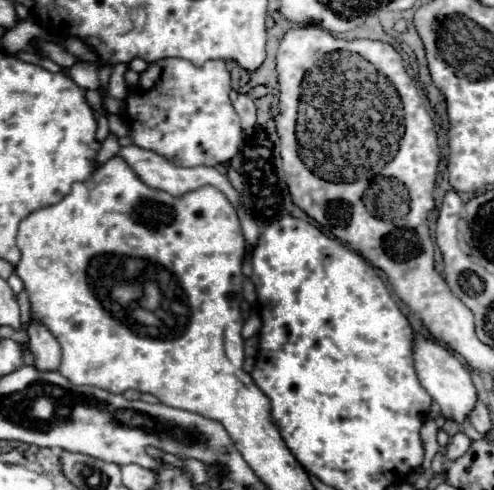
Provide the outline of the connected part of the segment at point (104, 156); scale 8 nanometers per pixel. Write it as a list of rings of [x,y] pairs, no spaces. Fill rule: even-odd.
[[[110,132],[110,134],[108,134],[108,138],[102,142],[102,150],[100,150],[100,154],[96,156],[96,162],[98,162],[98,164],[104,164],[104,162],[106,162],[108,158],[112,158],[118,150],[120,150],[118,138],[116,138],[116,134],[114,134],[114,132]]]

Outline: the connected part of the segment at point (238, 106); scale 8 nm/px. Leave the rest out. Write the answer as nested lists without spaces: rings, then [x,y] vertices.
[[[240,94],[238,100],[234,102],[234,110],[240,116],[240,122],[242,122],[244,130],[254,126],[254,122],[256,122],[256,106],[254,106],[252,98],[248,98],[246,94]]]

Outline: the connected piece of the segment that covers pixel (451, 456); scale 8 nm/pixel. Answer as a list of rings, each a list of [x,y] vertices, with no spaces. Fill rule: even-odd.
[[[462,432],[454,434],[452,440],[448,442],[448,446],[444,448],[446,462],[454,462],[458,456],[462,456],[468,450],[468,446],[470,446],[470,438],[466,434],[462,434]]]

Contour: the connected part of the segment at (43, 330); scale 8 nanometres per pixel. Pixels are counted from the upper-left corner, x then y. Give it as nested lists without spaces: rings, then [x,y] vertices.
[[[30,320],[26,332],[28,332],[28,346],[36,360],[34,366],[38,370],[58,370],[60,346],[58,340],[50,334],[50,330],[44,324]]]

